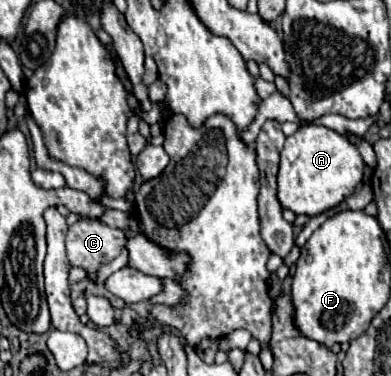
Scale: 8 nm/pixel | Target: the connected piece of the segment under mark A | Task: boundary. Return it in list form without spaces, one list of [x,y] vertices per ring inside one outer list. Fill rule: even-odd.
[[[300,126],[298,132],[286,138],[286,144],[280,152],[280,170],[278,170],[278,200],[282,208],[292,210],[294,214],[318,216],[340,202],[344,202],[362,180],[364,160],[358,154],[358,148],[350,144],[338,132],[326,126]]]

